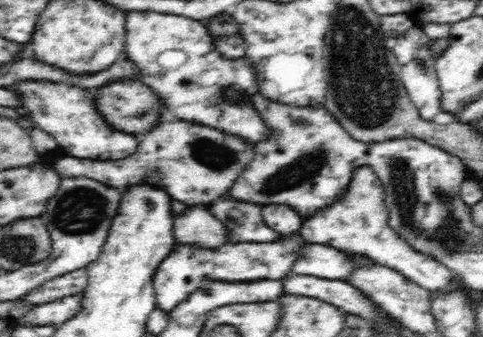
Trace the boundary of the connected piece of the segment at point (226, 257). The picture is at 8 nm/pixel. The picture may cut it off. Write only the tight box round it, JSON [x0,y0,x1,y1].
[153,235,304,311]

